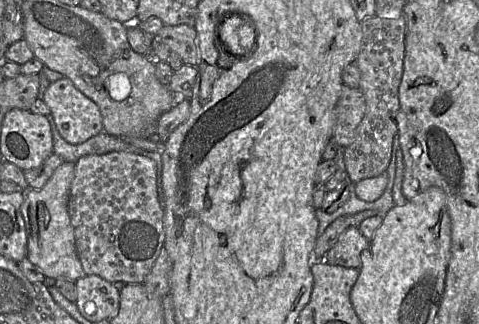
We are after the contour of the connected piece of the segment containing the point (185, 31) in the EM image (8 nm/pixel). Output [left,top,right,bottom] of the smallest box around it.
[155,25,199,66]

